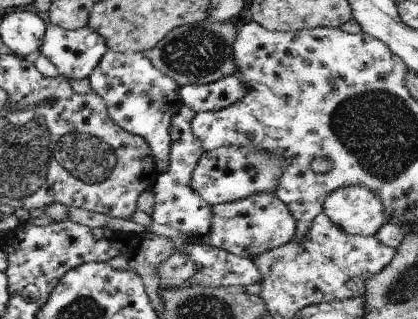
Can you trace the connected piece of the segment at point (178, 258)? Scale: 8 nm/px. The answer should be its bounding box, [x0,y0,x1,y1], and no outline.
[158,252,196,288]

